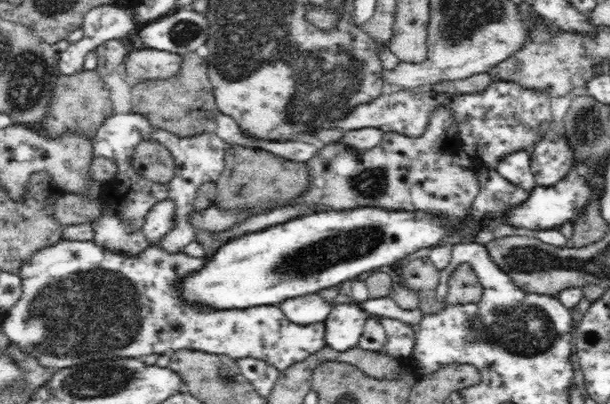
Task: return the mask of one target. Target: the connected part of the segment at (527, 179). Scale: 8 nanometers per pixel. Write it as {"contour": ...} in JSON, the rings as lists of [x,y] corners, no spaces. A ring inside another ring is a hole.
{"contour":[[[527,150],[514,151],[499,160],[493,169],[497,170],[505,179],[525,191],[533,191],[535,179],[531,173],[531,156]]]}

